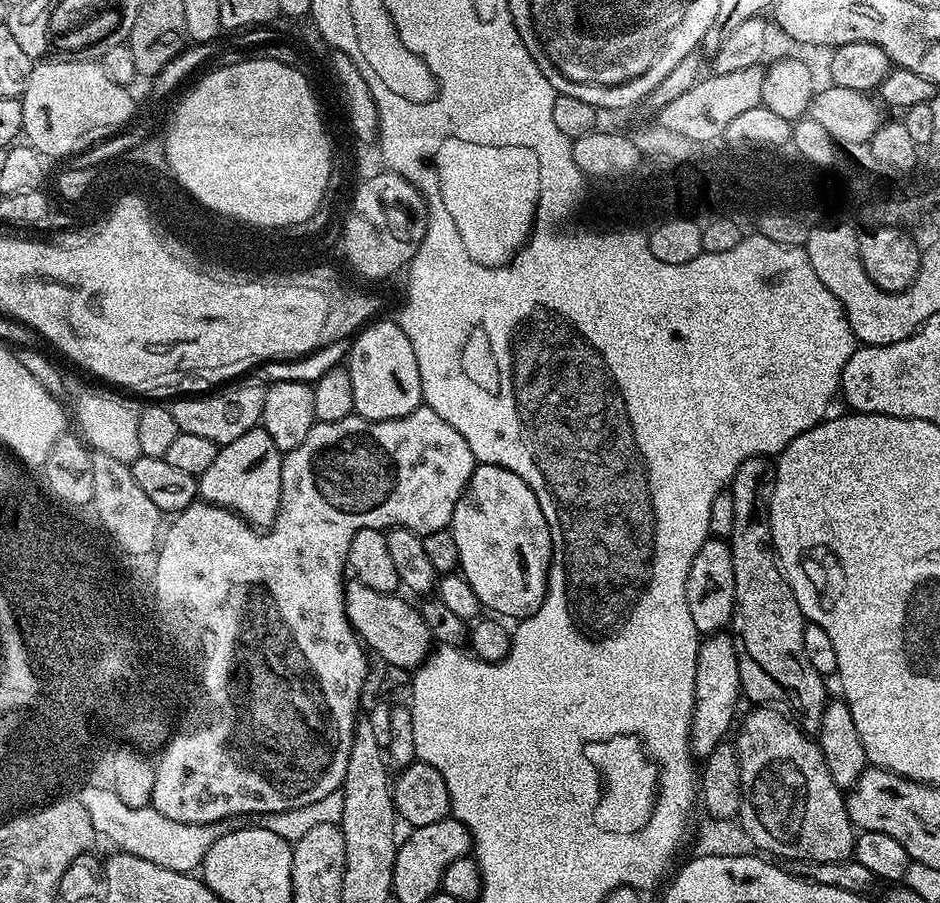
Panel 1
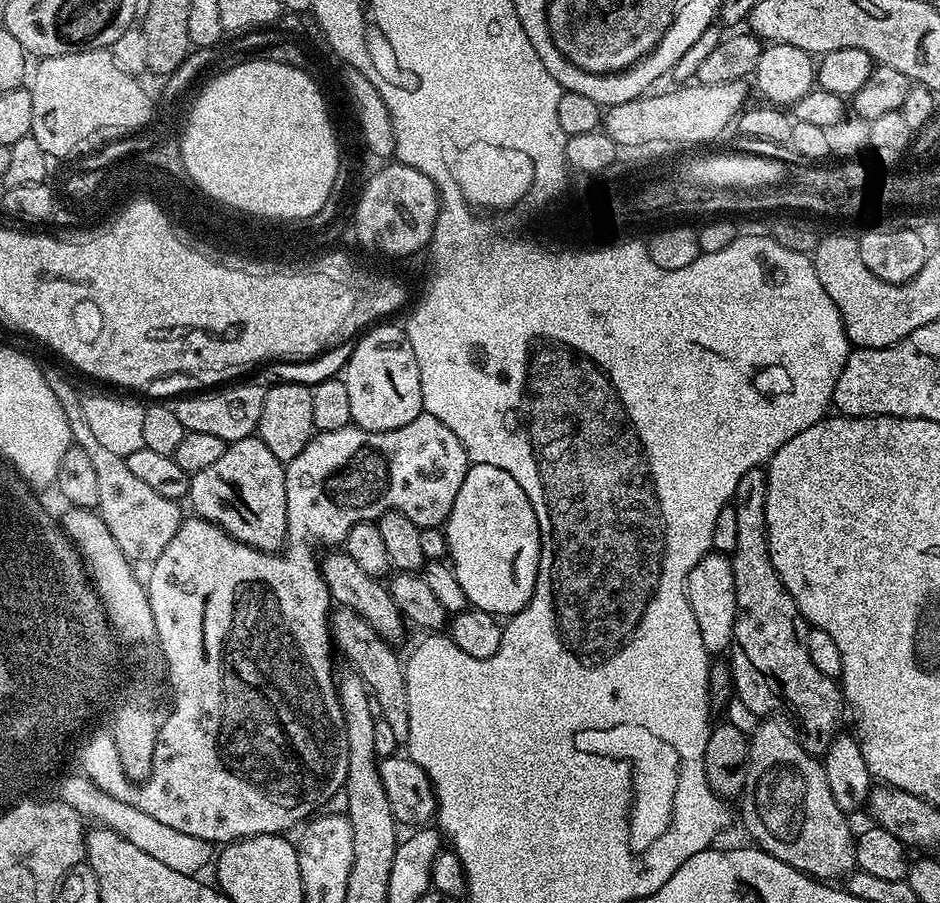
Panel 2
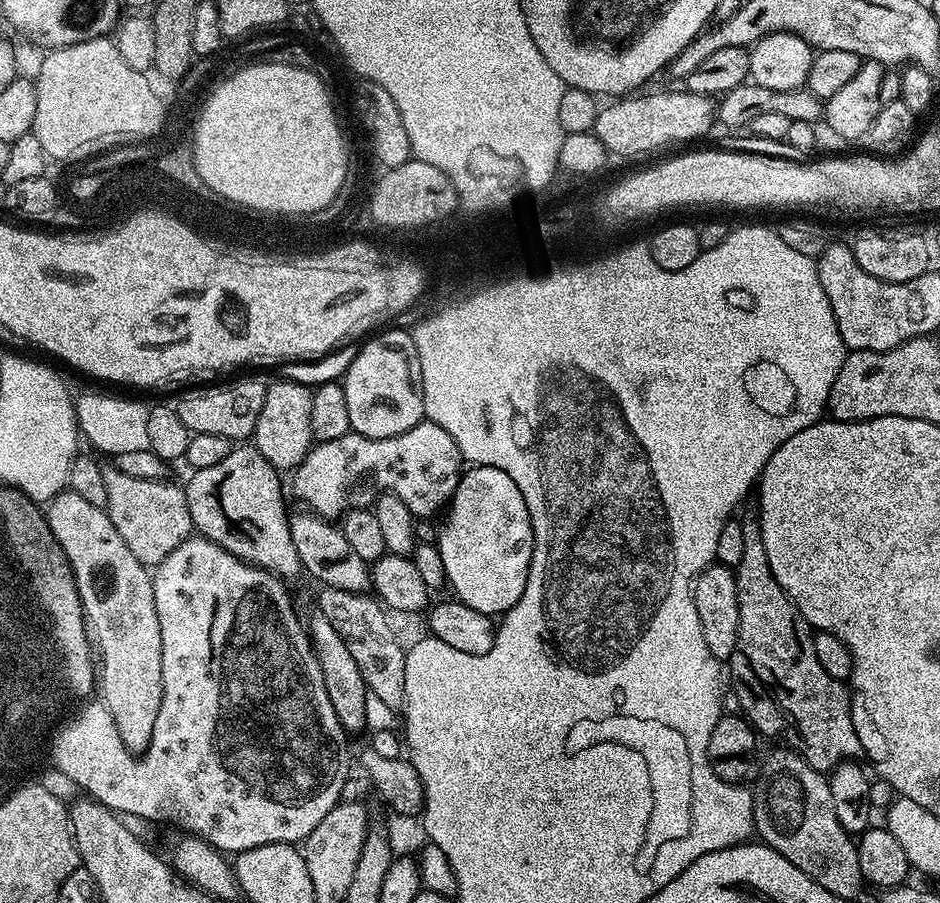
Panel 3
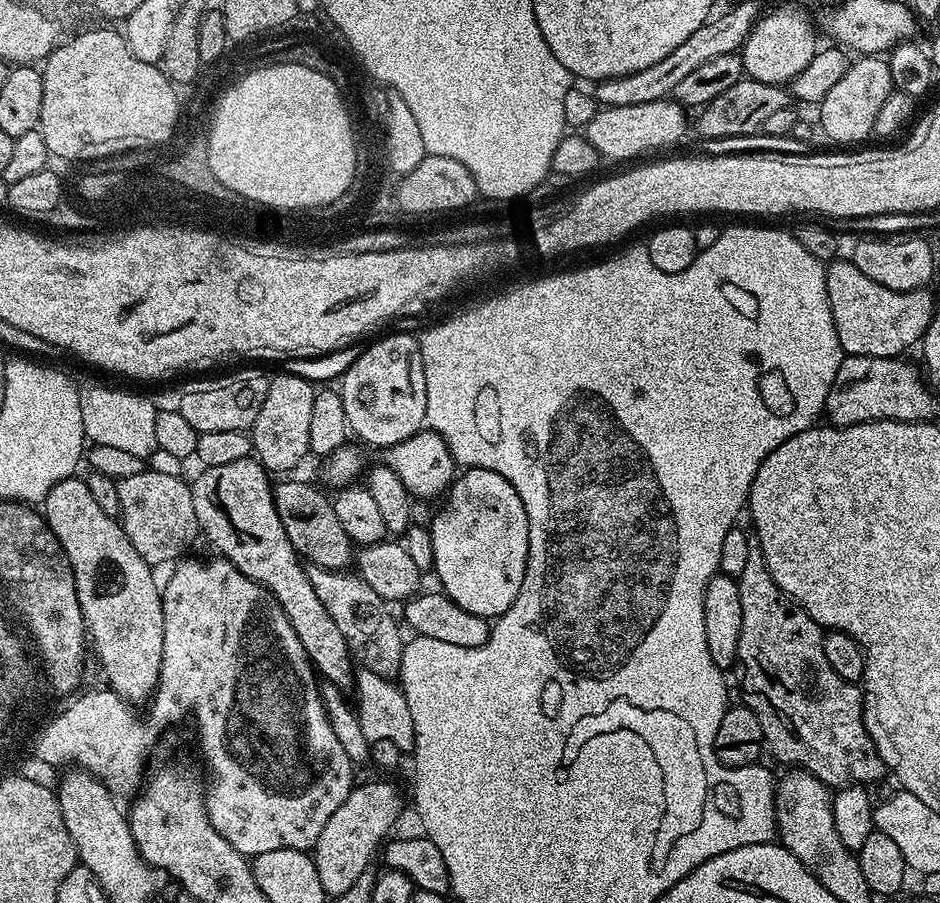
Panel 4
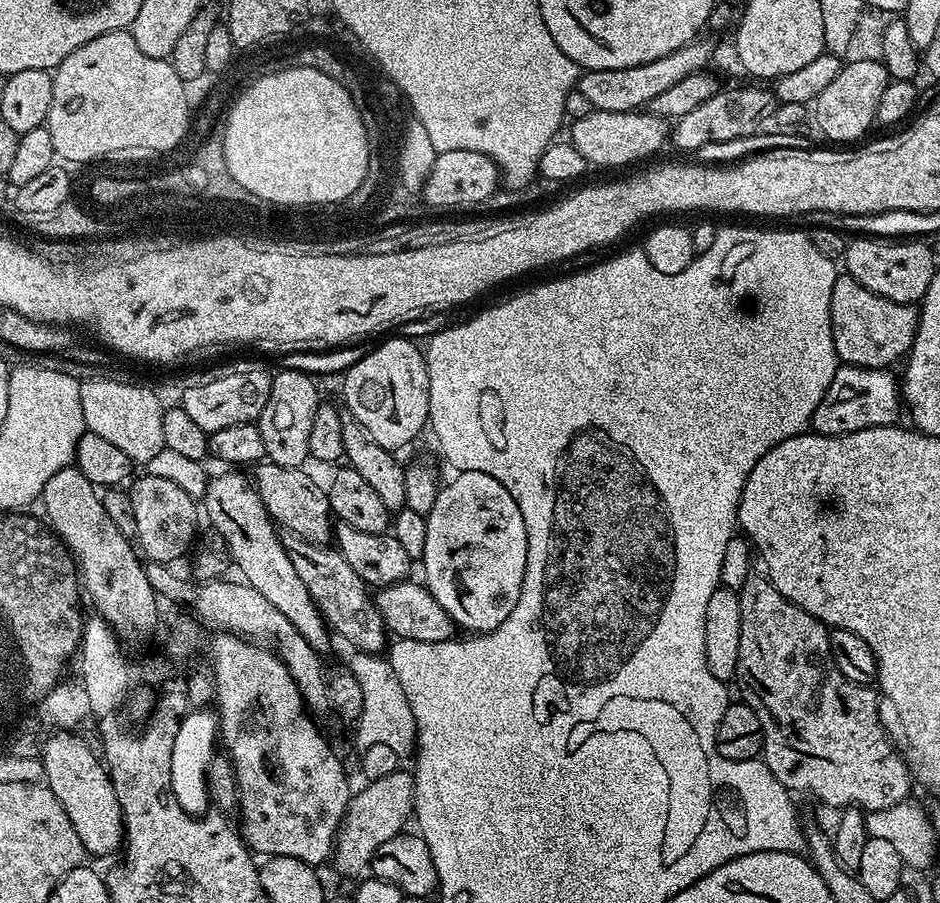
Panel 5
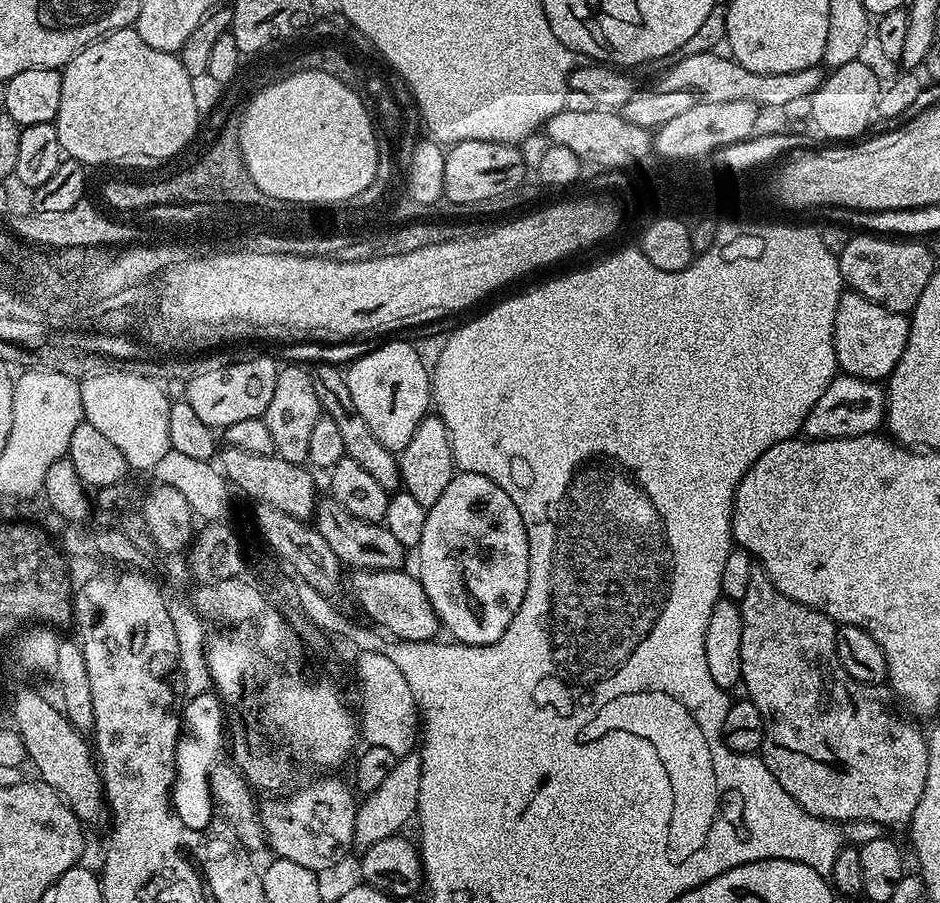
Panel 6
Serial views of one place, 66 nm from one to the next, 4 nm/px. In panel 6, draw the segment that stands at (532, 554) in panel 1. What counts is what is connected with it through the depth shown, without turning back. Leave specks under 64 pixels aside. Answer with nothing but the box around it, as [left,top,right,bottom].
[418,471,530,644]

